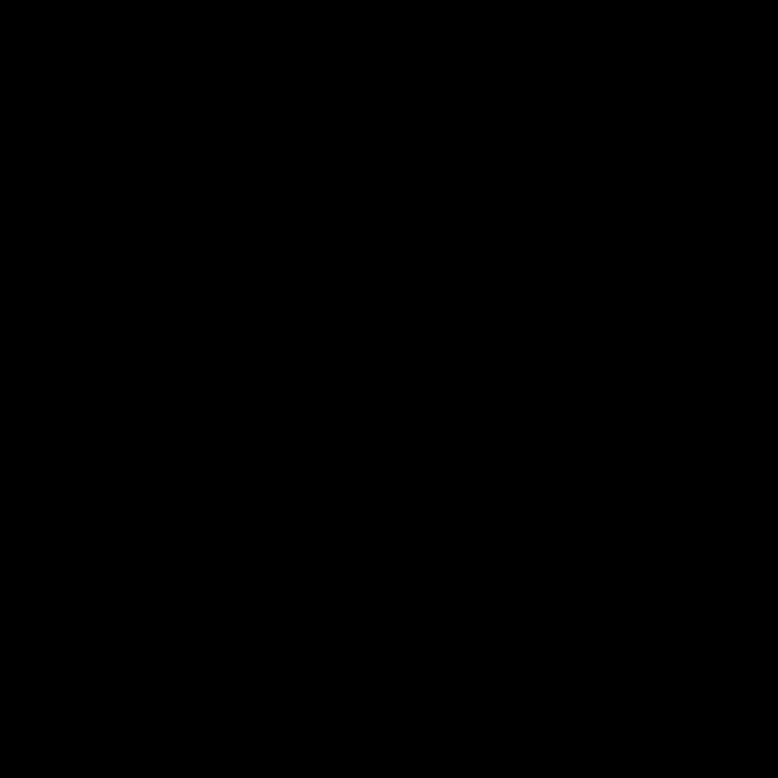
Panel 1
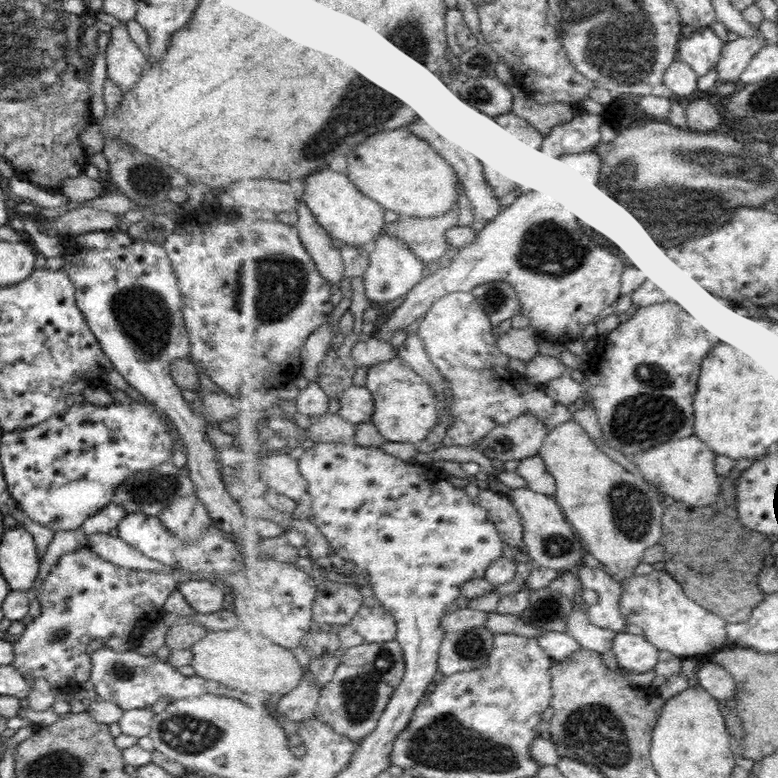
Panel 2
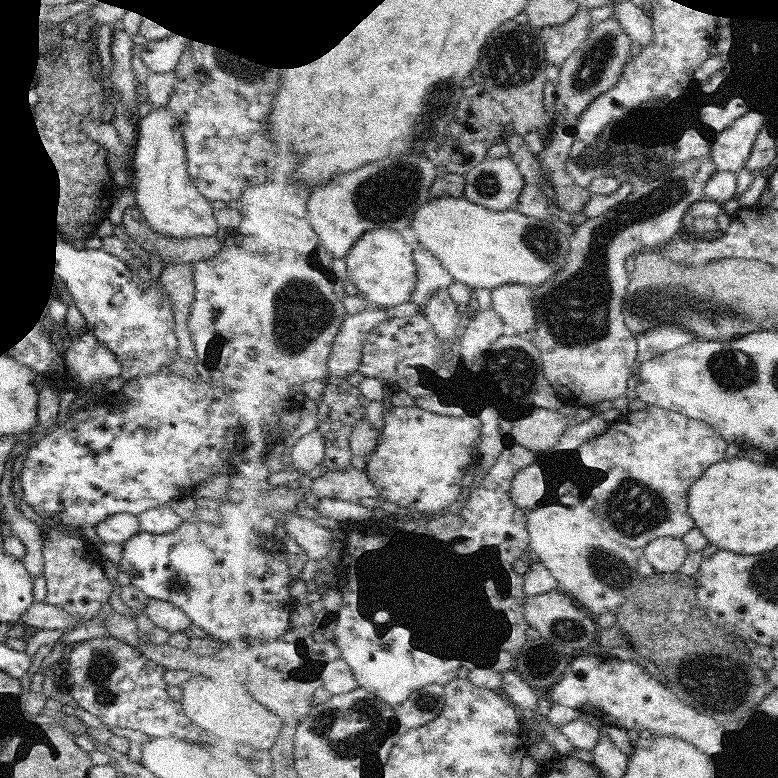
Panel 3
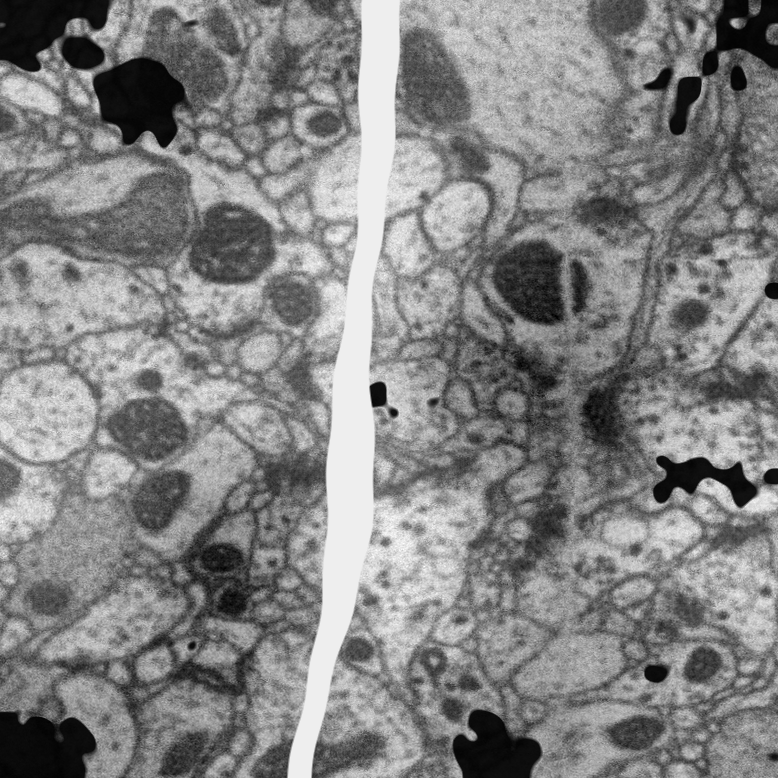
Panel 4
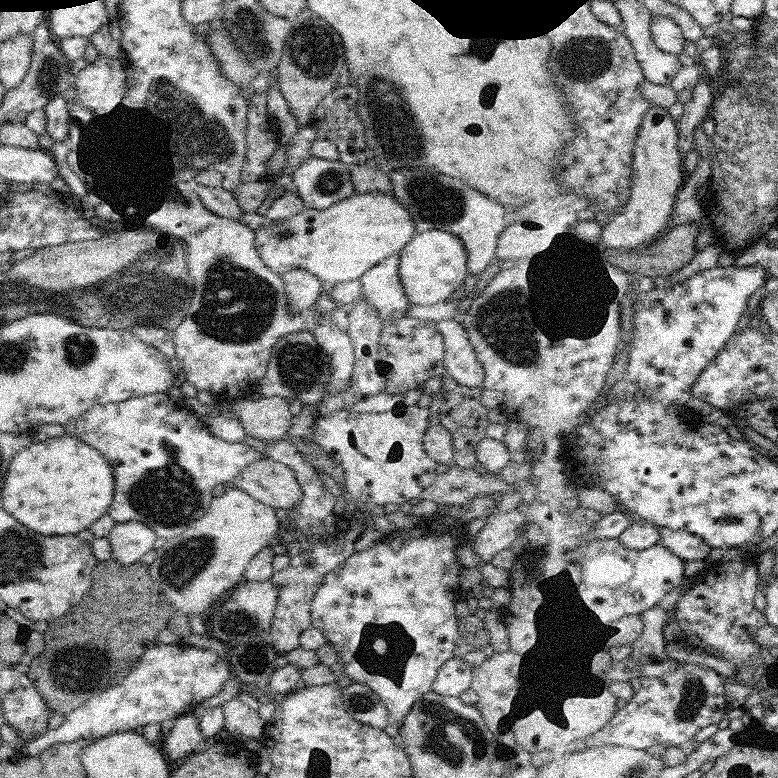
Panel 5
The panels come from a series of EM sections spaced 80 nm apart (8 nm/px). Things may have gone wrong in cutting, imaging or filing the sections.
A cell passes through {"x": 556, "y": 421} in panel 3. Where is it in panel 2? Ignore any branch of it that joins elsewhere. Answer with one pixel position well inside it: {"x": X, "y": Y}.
{"x": 522, "y": 344}

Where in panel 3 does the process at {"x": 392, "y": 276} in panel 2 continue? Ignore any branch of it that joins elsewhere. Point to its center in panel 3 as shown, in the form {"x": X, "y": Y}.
{"x": 434, "y": 277}

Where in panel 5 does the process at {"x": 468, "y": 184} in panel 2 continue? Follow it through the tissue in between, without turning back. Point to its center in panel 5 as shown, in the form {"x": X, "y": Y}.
{"x": 301, "y": 289}

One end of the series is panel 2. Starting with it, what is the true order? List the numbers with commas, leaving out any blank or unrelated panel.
2, 4, 5, 3

